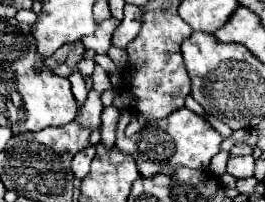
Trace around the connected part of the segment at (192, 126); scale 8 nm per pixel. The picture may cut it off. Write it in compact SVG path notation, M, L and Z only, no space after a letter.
M187 107L173 111L169 117L165 119L157 119L151 121L143 133L143 129L139 133L135 133L133 137L123 137L119 135L115 145L121 153L127 153L135 159L137 169L143 177L153 177L157 173L163 175L173 175L175 169L173 167L193 167L193 169L201 169L205 171L209 167L209 161L213 155L219 153L223 137L197 113L189 111Z

